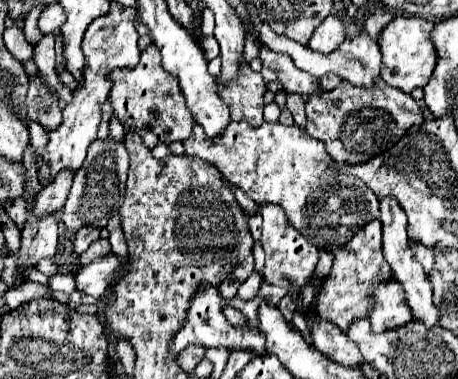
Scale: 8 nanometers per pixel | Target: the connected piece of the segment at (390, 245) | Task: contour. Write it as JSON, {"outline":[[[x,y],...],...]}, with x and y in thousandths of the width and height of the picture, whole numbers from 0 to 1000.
{"outline":[[[860,522],[830,528],[830,580],[834,580],[834,665],[838,665],[838,681],[847,686],[852,707],[856,707],[860,739],[869,739],[882,760],[882,792],[900,823],[900,839],[921,850],[934,865],[952,860],[961,828],[943,797],[939,739],[934,739],[934,723],[926,723],[926,707],[917,702],[917,691],[908,691],[908,681],[891,649],[886,565],[882,565],[882,554],[873,554],[873,538]]]}

